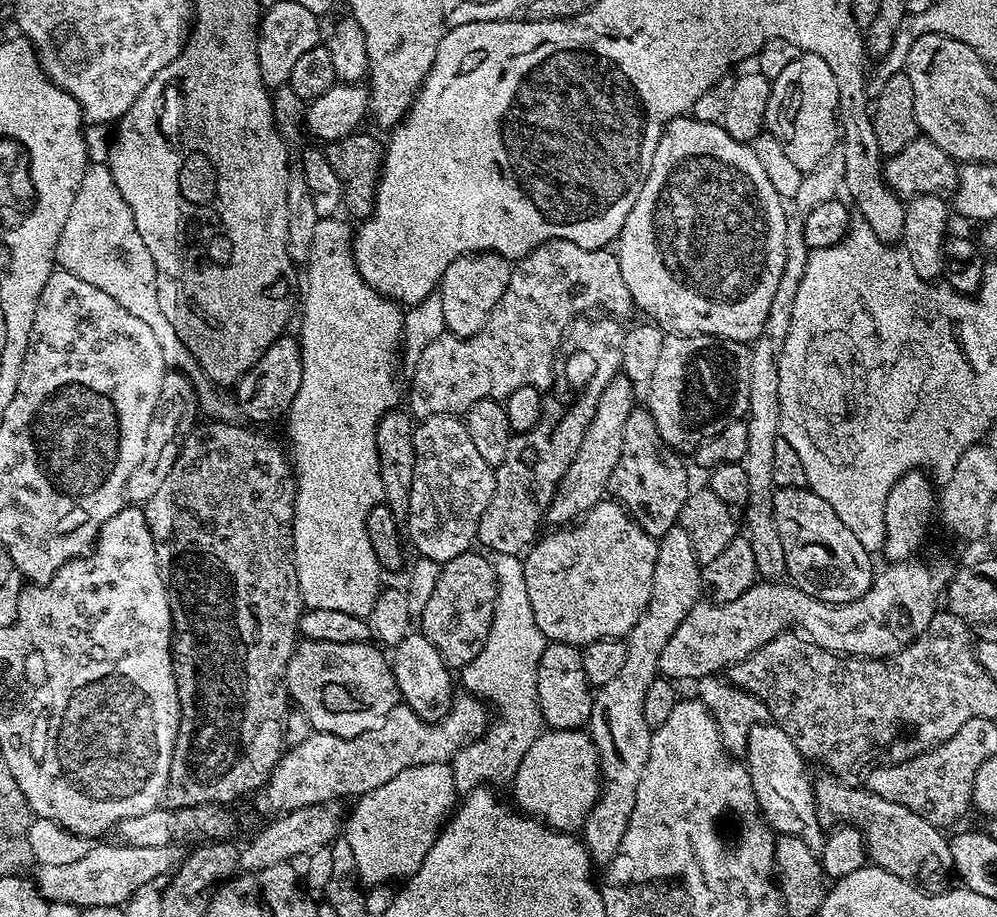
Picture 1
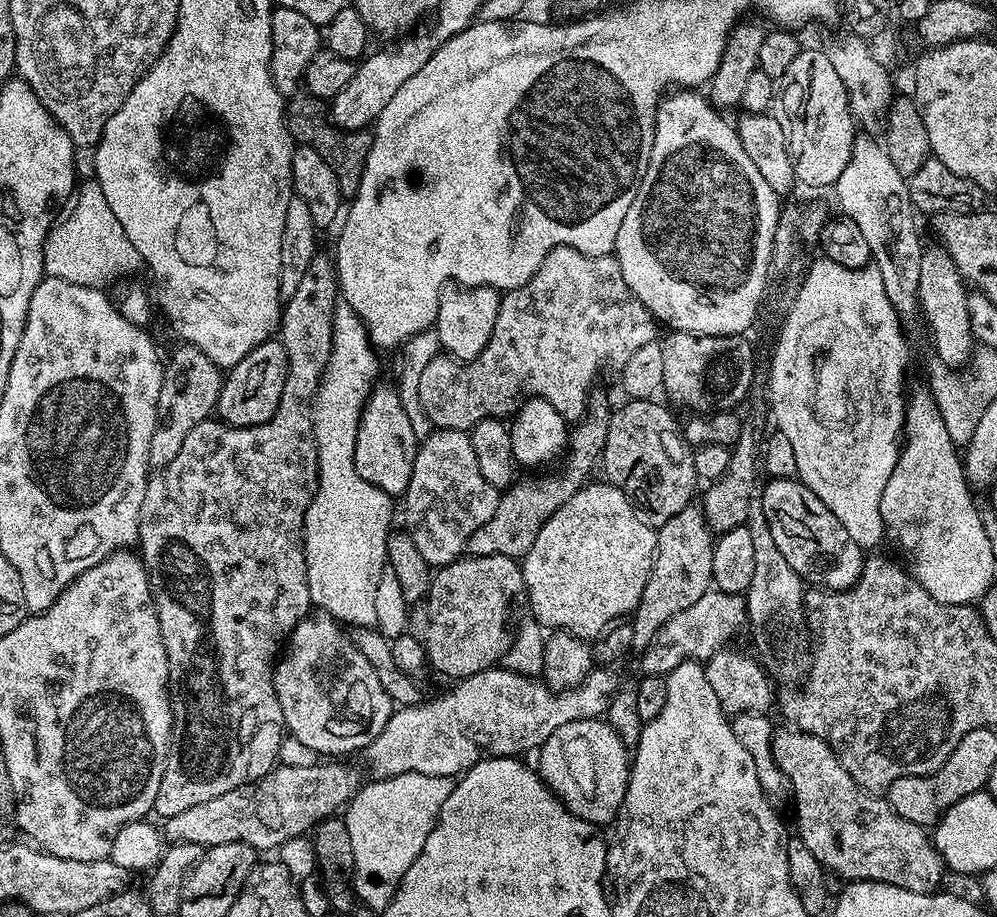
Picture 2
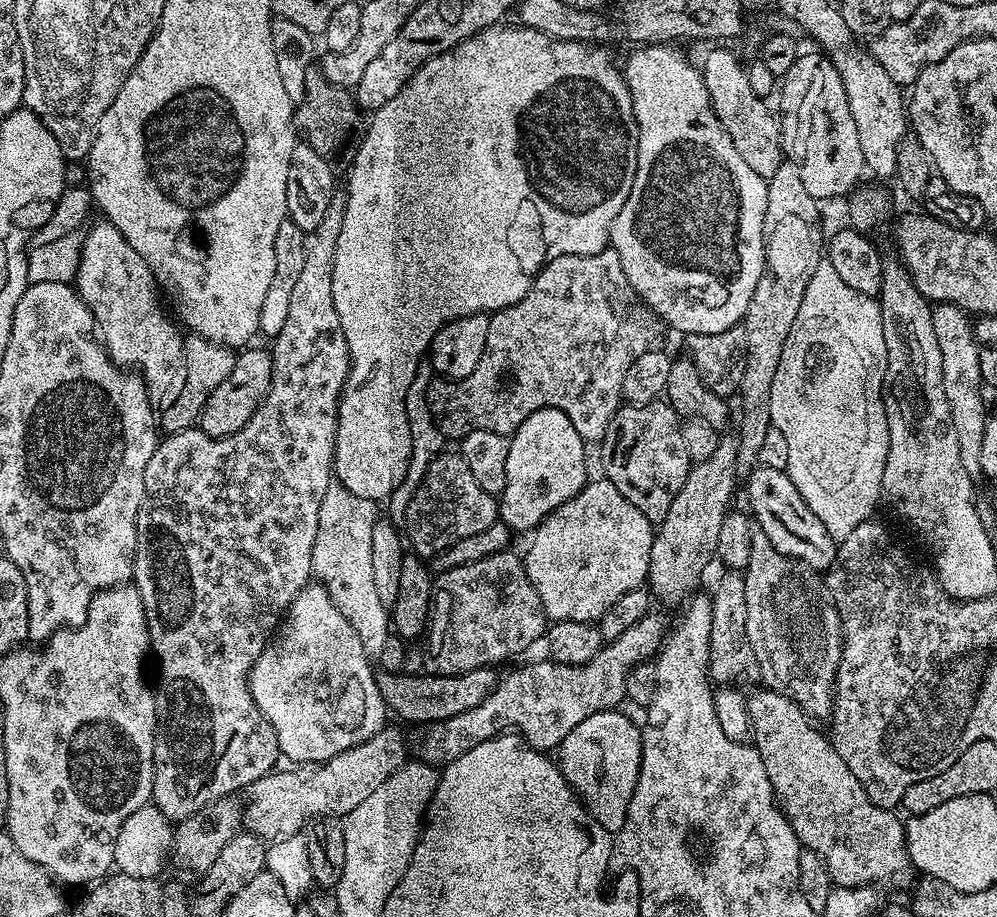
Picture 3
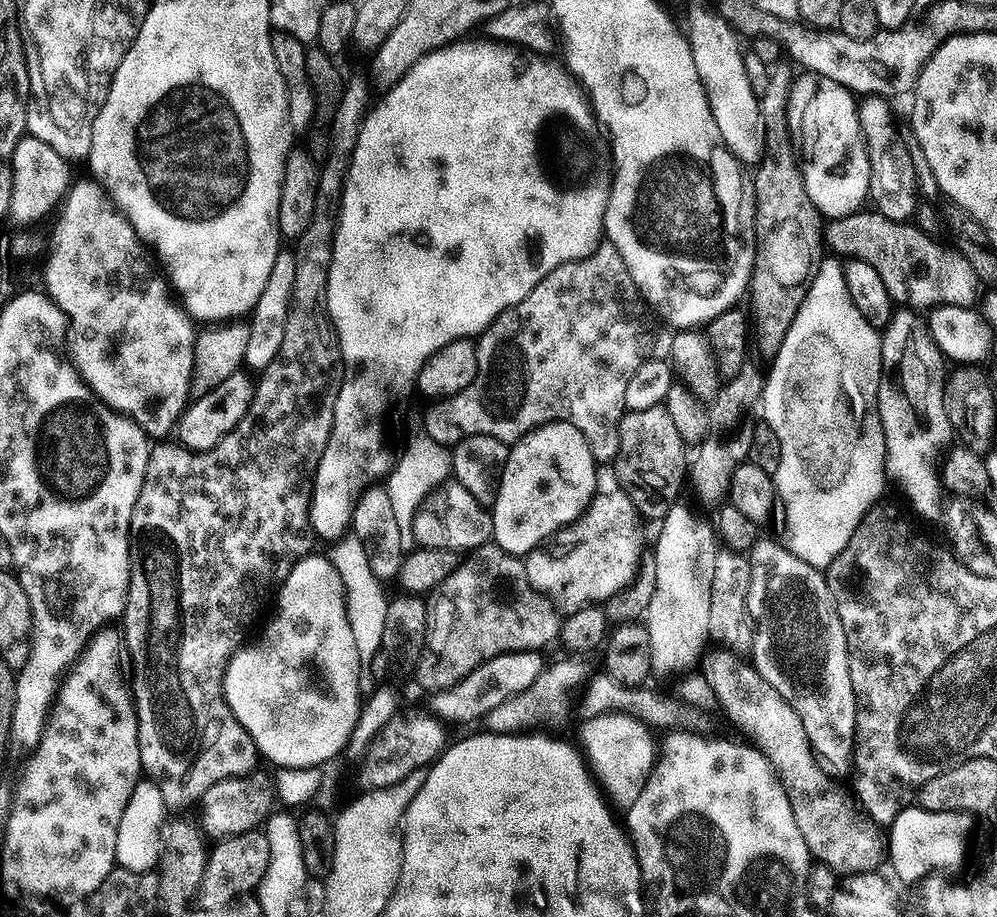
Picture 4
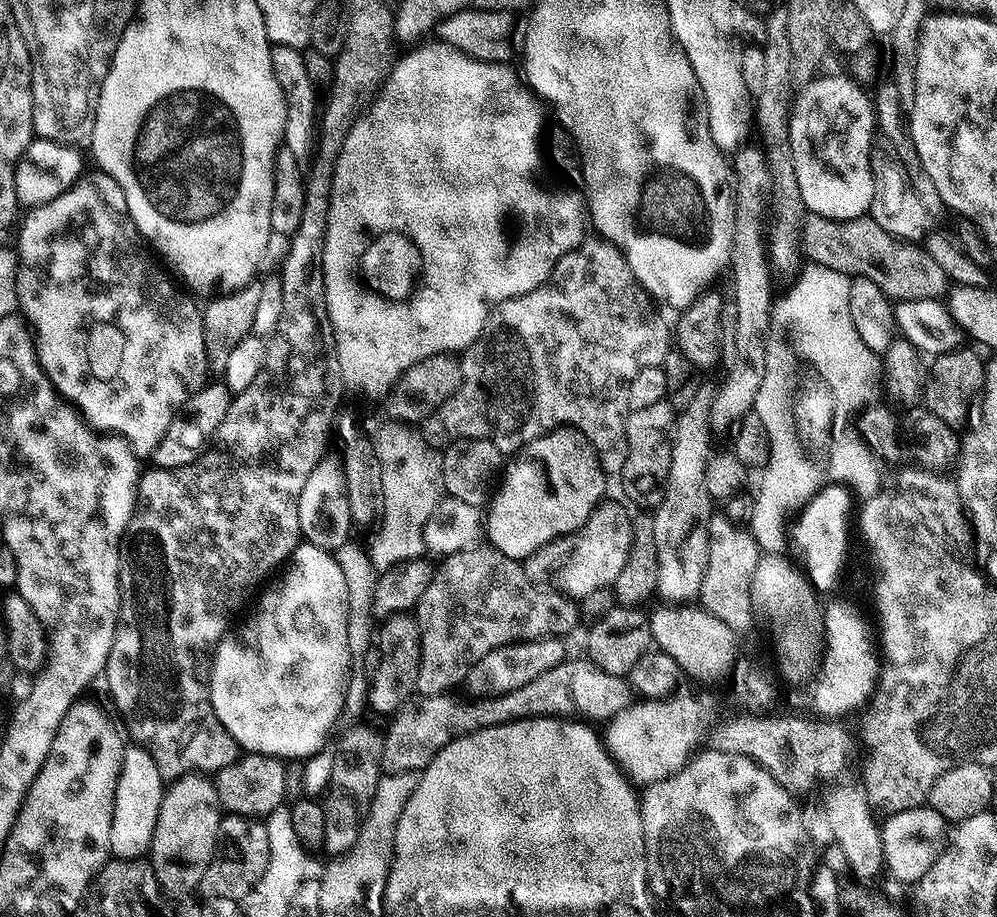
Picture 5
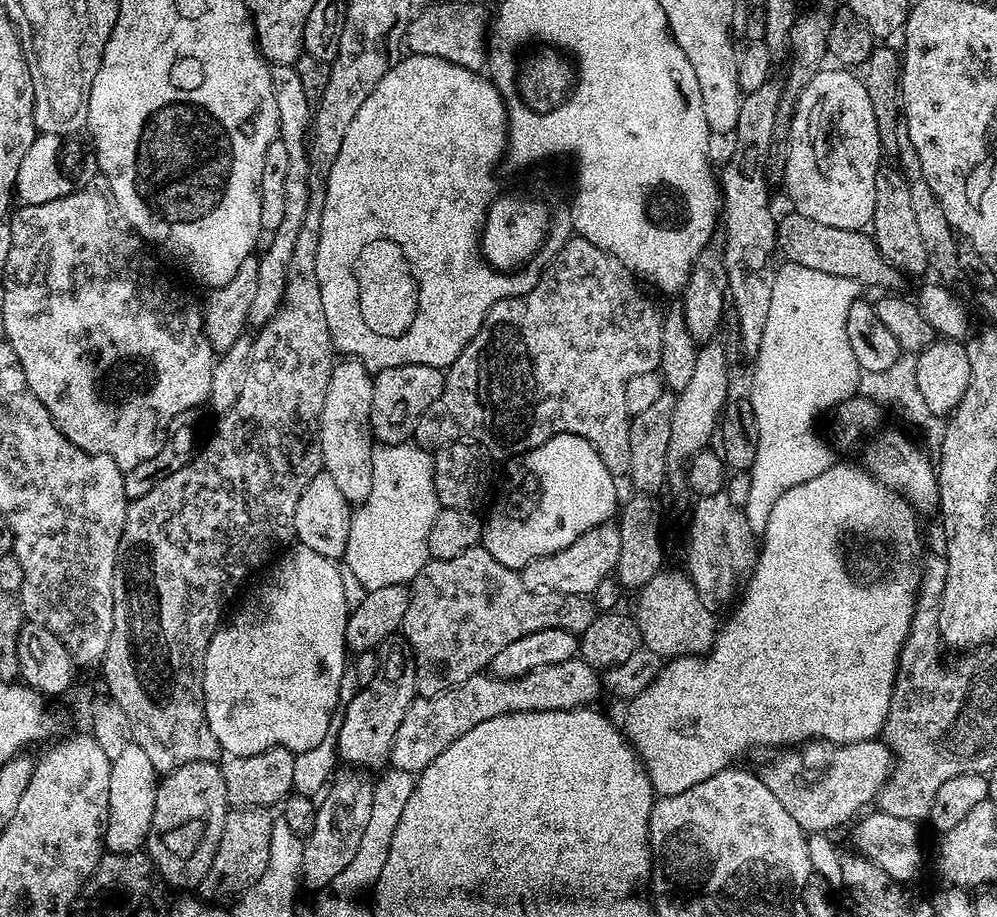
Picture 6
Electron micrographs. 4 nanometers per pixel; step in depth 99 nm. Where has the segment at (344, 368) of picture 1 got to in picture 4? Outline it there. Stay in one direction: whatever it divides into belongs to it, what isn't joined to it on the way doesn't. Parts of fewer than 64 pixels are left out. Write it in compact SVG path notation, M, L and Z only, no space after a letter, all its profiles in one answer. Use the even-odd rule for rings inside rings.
M344 534L331 545L330 559L334 570L338 570L338 578L342 578L346 614L350 622L350 630L354 634L354 646L358 646L358 658L361 665L370 666L374 662L374 654L382 650L382 630L386 627L386 606L390 599L384 593L385 585L370 570L364 541L351 534Z

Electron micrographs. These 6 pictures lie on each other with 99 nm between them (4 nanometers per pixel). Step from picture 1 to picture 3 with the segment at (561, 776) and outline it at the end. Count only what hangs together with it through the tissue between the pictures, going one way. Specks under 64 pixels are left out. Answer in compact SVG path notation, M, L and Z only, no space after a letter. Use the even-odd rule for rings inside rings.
M613 710L590 714L590 718L578 722L578 726L562 738L558 749L560 773L584 801L588 813L613 834L620 831L622 822L626 822L629 799L634 798L634 786L638 782L636 773L642 762L642 742L637 721L635 724L627 720L622 713Z

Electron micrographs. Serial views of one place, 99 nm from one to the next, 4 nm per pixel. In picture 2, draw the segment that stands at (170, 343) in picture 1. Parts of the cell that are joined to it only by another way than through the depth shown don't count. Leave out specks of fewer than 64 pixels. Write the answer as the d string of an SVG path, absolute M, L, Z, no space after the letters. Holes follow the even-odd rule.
M95 182L83 184L75 193L76 205L72 213L61 224L60 221L53 223L52 231L44 240L45 273L82 286L100 286L103 280L141 271L142 261L138 250L134 250L130 238L126 238L122 222L114 218L114 210L110 210L110 202L106 202L102 186Z

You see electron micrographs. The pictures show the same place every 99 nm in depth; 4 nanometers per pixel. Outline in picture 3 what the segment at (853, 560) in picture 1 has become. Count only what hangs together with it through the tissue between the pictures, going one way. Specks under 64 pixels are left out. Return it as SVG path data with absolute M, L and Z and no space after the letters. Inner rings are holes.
M757 466L748 473L746 483L749 504L747 507L766 538L770 538L774 550L808 565L813 570L827 570L835 565L837 541L828 535L820 519L802 498L802 494L798 494L798 486L794 486L787 471Z

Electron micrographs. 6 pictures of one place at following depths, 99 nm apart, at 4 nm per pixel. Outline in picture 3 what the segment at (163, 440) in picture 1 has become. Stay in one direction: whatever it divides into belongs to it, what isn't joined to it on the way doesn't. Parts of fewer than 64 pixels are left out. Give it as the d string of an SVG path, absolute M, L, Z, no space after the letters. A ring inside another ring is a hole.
M195 334L184 336L184 353L178 374L174 382L162 393L161 404L158 404L158 424L165 433L181 432L193 427L200 419L202 406L206 398L218 390L218 386L234 370L237 353L224 344L216 344Z

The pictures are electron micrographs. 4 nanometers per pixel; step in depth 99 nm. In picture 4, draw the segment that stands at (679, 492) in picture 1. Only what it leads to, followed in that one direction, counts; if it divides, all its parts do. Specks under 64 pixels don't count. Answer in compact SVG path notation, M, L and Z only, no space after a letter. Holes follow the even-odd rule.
M664 406L651 408L650 410L634 410L633 412L625 411L624 416L620 419L618 426L618 450L614 461L616 468L616 480L619 491L625 492L634 502L634 506L640 511L641 517L645 521L653 520L659 522L672 505L681 499L680 487L686 484L686 469L689 467L690 460L686 455L686 445L678 434L677 427L674 426L673 419Z

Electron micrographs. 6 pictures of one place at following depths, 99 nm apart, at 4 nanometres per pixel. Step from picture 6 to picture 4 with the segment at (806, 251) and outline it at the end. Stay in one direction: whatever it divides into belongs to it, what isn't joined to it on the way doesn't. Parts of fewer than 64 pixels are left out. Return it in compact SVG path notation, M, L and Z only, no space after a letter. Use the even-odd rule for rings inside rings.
M861 210L831 221L824 229L824 239L837 257L870 262L897 305L913 310L931 310L942 304L970 308L981 295L981 280L968 258L955 247L939 244L935 235L924 233L915 223L891 220L875 210Z

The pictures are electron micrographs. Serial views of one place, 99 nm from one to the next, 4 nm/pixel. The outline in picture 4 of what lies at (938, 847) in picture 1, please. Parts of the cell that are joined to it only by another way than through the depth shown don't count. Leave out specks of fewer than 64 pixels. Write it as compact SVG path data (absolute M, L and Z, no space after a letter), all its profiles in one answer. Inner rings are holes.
M716 650L716 653L712 657L710 656L707 657L708 665L702 668L702 674L717 694L719 709L728 715L729 722L742 735L749 736L749 738L744 738L751 741L754 747L770 762L777 778L780 779L780 785L790 798L790 806L794 810L794 822L798 826L798 830L802 830L802 838L806 838L808 851L819 863L830 866L830 870L834 870L841 877L858 875L860 872L877 871L880 868L879 864L884 864L886 860L885 833L882 831L881 825L875 824L873 820L864 815L858 807L853 793L849 789L847 792L840 785L843 783L837 782L826 771L825 765L813 752L810 742L806 738L806 730L802 730L802 718L798 718L798 714L794 714L794 710L782 698L782 694L778 694L778 690L774 690L774 686L770 686L770 682L766 682L766 678L762 678L762 674L758 674L751 663L744 661L743 664L740 661L743 659L737 653Z

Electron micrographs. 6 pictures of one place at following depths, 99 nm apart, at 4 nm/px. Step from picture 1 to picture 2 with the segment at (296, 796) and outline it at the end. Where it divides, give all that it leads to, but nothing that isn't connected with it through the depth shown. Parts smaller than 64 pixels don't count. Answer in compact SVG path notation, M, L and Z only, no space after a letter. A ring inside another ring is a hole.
M503 666L487 668L478 674L463 677L453 692L448 692L429 704L421 702L397 707L386 722L382 734L378 734L378 738L374 738L374 742L370 742L367 748L363 749L362 757L364 756L365 762L368 763L371 775L378 780L407 772L456 778L489 754L519 757L524 754L520 752L526 751L527 748L539 749L540 745L546 742L546 738L550 738L550 734L554 734L558 726L566 726L566 722L603 717L608 711L612 697L618 691L616 676L612 671L608 666L593 667L592 673L581 684L555 693L543 679L529 678L511 672Z

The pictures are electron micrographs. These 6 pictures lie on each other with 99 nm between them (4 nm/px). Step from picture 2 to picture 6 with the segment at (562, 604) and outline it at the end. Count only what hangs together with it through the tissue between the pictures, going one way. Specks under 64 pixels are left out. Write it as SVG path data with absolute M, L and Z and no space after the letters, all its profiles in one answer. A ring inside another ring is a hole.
M615 523L599 524L568 546L550 556L528 564L520 572L522 582L535 592L561 592L567 596L588 596L595 593L598 582L616 571L618 554L622 550L620 529Z

